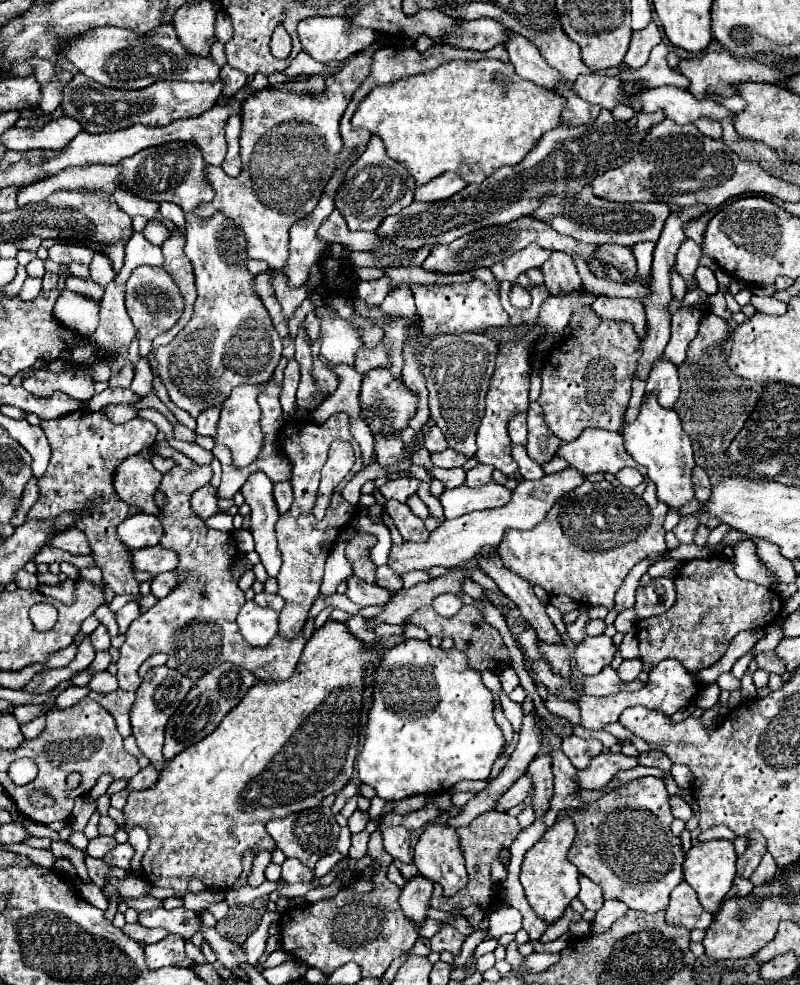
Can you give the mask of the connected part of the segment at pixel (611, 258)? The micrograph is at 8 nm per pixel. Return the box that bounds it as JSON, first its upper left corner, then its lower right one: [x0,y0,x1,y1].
[597,245,637,279]

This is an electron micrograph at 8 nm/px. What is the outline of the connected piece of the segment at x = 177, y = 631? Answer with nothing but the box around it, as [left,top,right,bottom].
[115,465,307,691]

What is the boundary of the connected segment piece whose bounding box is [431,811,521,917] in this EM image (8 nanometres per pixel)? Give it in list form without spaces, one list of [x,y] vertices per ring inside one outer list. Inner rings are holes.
[[[487,811],[483,815],[479,815],[477,819],[473,819],[471,827],[463,827],[463,829],[457,829],[457,835],[460,839],[460,846],[463,851],[465,859],[466,869],[469,875],[469,883],[467,887],[463,887],[461,891],[457,891],[453,897],[445,897],[441,893],[441,887],[435,885],[435,891],[433,891],[433,899],[431,899],[431,905],[439,911],[453,911],[457,907],[463,909],[463,915],[465,917],[471,917],[473,913],[477,911],[495,911],[499,907],[499,903],[495,903],[495,895],[497,895],[497,889],[495,889],[495,883],[491,881],[491,873],[489,873],[489,865],[491,861],[499,859],[499,851],[503,847],[509,847],[513,843],[513,839],[517,837],[517,833],[521,831],[519,823],[515,817],[511,817],[509,813],[497,813],[497,811]]]

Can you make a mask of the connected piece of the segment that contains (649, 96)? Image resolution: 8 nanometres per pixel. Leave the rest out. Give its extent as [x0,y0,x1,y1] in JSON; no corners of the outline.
[637,87,735,125]

